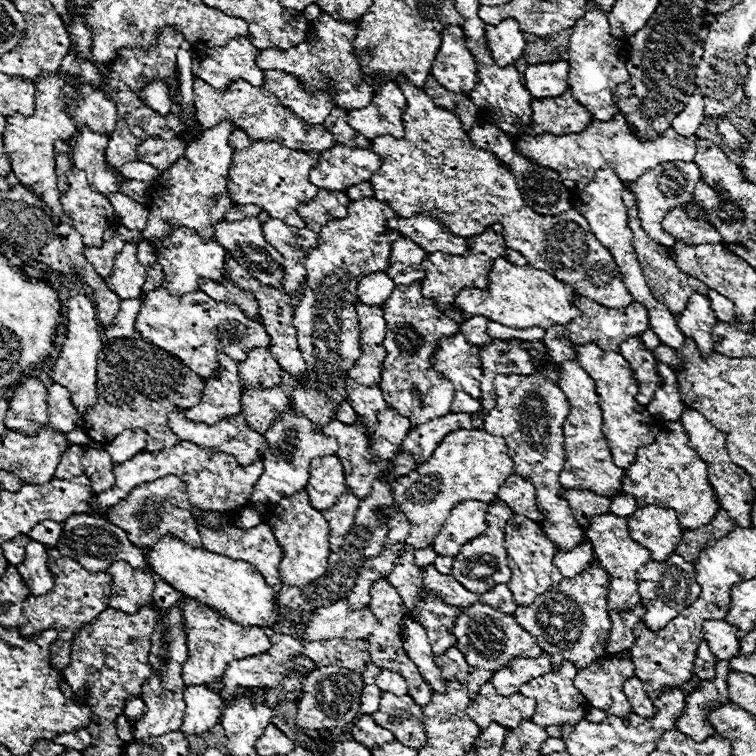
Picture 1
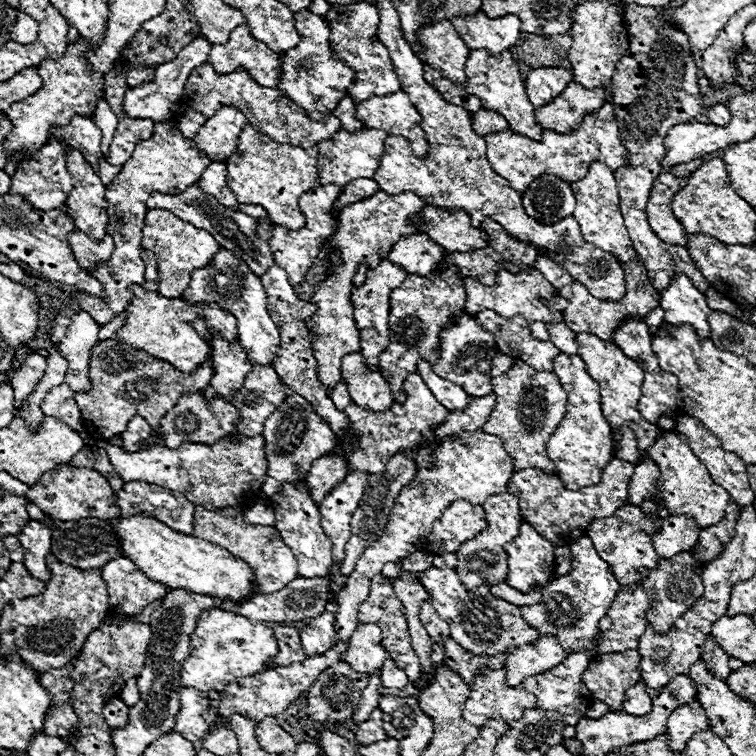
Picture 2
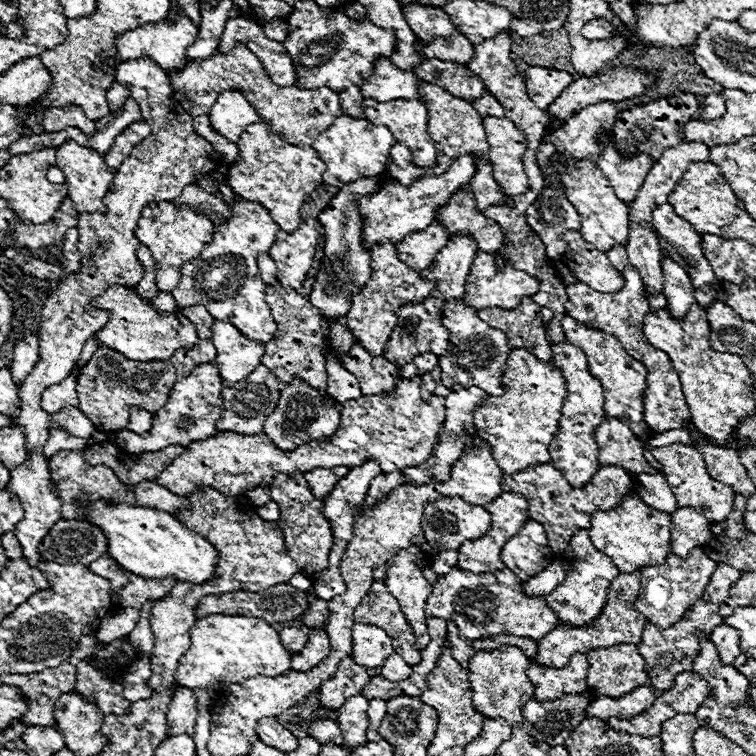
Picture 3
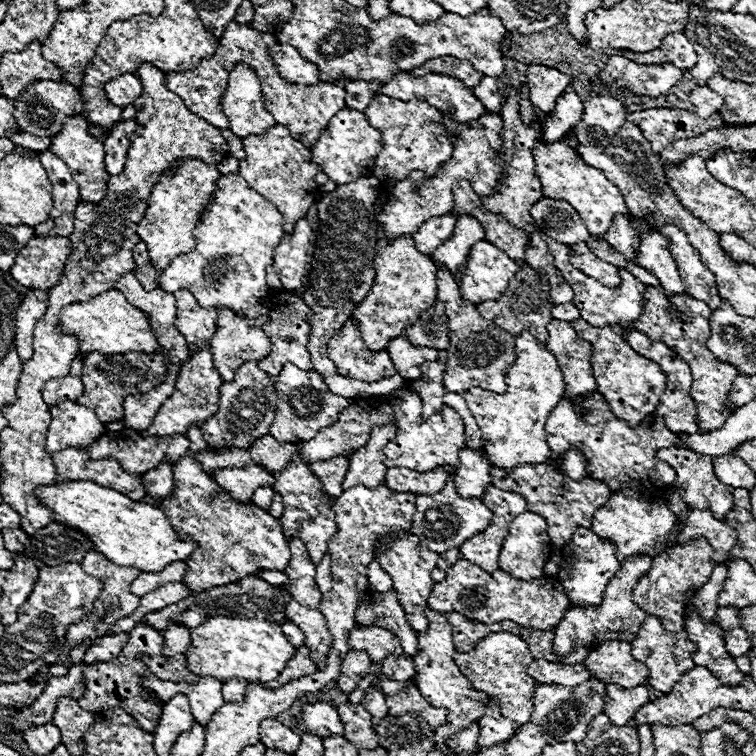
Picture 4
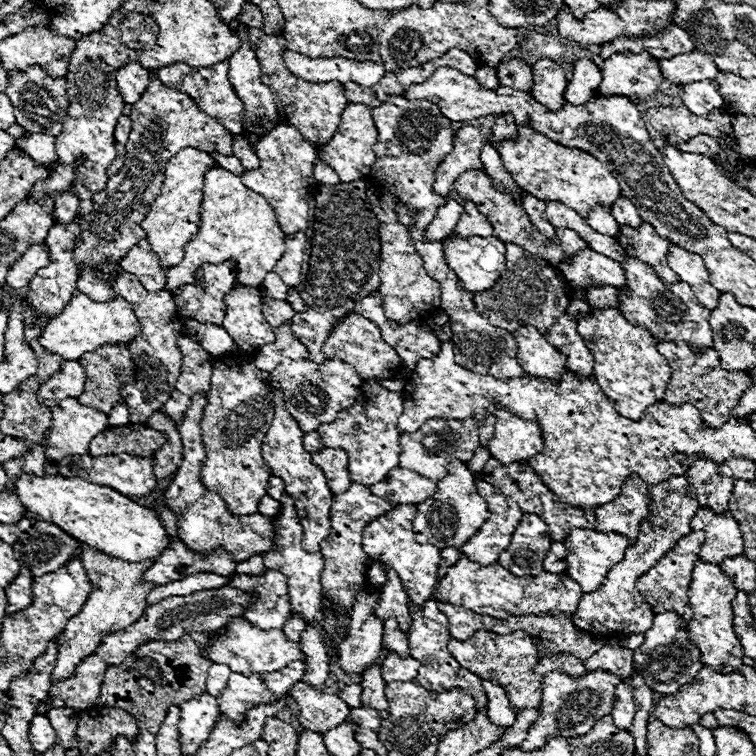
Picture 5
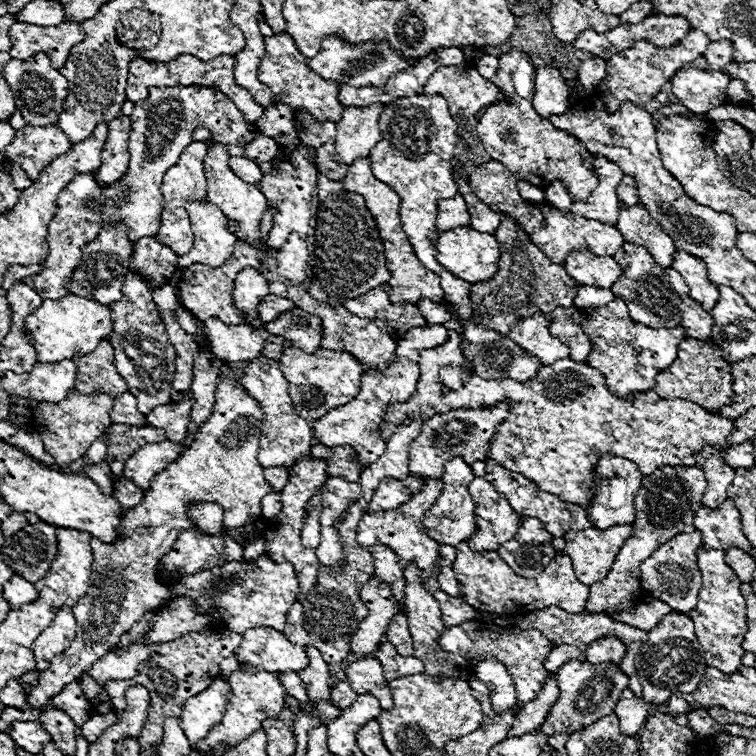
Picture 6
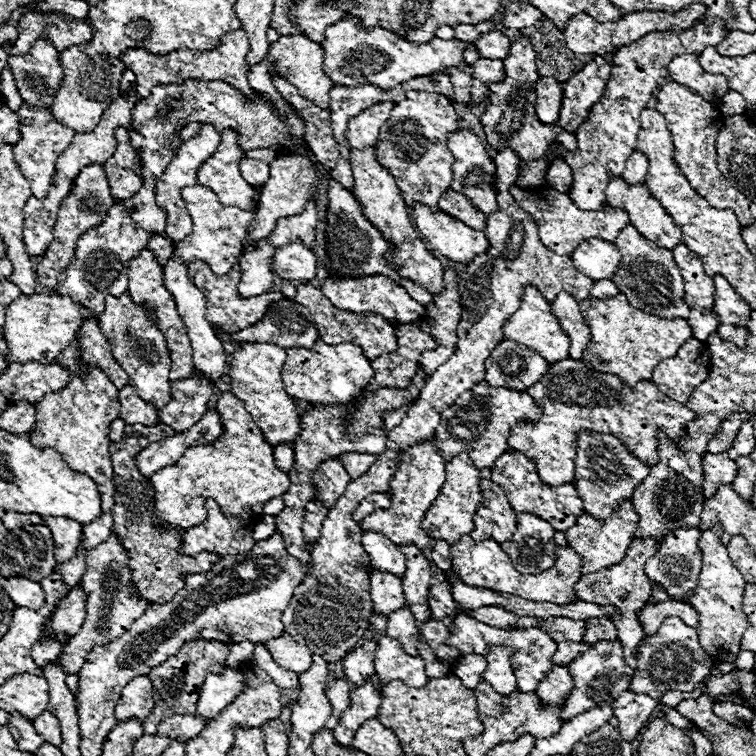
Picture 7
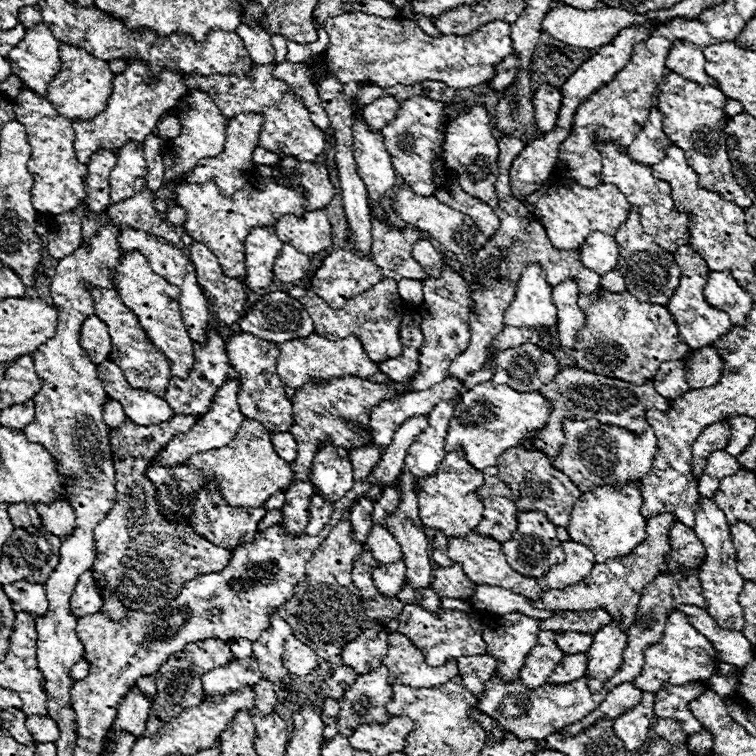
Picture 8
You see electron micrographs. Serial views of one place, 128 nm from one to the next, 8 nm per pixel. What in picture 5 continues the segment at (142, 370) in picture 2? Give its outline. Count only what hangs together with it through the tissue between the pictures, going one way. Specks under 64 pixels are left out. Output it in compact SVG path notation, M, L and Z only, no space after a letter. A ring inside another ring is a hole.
M226 260L222 264L200 266L196 270L196 282L194 284L184 284L184 286L172 290L178 314L180 316L184 314L186 318L194 318L194 320L200 320L200 322L212 322L212 324L220 326L220 322L224 322L224 316L226 316L224 298L232 290L236 274L238 274L238 266L236 266L234 260ZM104 346L104 350L96 350L96 354L84 354L84 358L80 358L78 362L86 370L84 392L78 396L78 402L86 404L86 406L94 406L96 410L110 414L114 404L122 400L120 388L124 384L132 382L136 376L136 366L134 366L134 360L130 358L128 350L124 346Z

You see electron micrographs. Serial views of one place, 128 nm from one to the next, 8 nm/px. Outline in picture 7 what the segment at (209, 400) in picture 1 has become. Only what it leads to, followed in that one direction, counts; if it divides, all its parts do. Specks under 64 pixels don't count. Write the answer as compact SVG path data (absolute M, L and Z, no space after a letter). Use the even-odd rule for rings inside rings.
M268 238L260 240L256 246L248 246L240 258L242 278L238 292L244 298L258 296L270 292L274 286L274 272L270 268L276 246L268 242Z

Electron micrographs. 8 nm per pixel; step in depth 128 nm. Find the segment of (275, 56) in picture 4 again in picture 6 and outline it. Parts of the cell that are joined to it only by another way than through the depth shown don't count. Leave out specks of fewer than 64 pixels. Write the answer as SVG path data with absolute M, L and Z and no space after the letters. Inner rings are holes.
M328 36L324 38L324 46L320 50L320 54L316 54L314 58L308 60L308 66L322 78L326 80L334 80L340 84L350 84L350 86L386 86L390 76L406 70L410 66L414 66L414 58L406 60L404 56L396 54L396 50L392 50L392 46L388 42L360 42L360 44L350 44L346 40L342 40L340 36Z

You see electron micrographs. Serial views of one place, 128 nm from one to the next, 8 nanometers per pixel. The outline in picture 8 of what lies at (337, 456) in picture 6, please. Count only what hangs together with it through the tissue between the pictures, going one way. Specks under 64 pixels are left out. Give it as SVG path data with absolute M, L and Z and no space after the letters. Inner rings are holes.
M376 444L352 448L350 462L352 462L352 470L354 470L354 480L366 478L372 472L372 468L380 462L380 456L382 456L382 448Z

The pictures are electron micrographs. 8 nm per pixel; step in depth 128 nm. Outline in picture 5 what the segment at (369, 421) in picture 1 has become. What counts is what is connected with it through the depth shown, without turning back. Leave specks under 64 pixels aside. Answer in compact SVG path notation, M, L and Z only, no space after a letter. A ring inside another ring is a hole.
M350 312L340 322L336 322L336 326L332 328L332 334L324 342L322 350L324 350L326 358L340 358L340 360L348 362L358 372L360 378L392 378L400 372L400 358L392 350L392 346L388 346L382 340L380 328L374 322L370 322L364 316L354 314L354 312Z

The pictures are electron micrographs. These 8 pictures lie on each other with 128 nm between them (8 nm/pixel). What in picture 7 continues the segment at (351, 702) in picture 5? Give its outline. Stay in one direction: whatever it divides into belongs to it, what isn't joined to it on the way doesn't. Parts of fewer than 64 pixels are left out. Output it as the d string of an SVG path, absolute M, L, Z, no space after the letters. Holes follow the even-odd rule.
M336 678L332 684L328 684L328 690L326 690L326 696L328 696L328 702L332 704L332 716L330 720L326 722L326 730L334 730L338 726L338 720L342 716L342 712L350 706L350 684L342 678Z

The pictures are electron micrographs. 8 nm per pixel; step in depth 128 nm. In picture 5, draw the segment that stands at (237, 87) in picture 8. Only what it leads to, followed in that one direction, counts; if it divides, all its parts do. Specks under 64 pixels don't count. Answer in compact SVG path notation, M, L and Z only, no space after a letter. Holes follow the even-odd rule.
M152 78L144 96L132 106L130 114L134 122L134 136L126 144L126 160L120 172L112 178L108 178L106 188L100 192L94 192L92 200L92 218L84 216L80 232L80 244L76 246L76 262L78 268L84 264L98 266L108 256L112 260L120 260L128 254L132 246L136 246L140 240L146 238L146 232L140 230L140 222L150 210L150 204L158 198L160 186L164 180L164 166L166 162L176 156L180 150L194 146L204 152L218 152L222 156L232 156L232 140L234 134L230 134L224 124L218 118L208 116L202 112L188 94L180 90L172 90L164 86L160 80Z

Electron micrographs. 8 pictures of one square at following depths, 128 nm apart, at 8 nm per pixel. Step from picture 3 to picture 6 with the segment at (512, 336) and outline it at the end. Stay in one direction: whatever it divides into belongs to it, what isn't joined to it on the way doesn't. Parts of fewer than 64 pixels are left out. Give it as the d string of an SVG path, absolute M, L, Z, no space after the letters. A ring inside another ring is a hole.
M502 216L500 226L492 234L500 242L500 262L498 270L490 280L476 282L470 286L472 294L472 320L476 324L488 326L500 334L508 334L518 318L530 316L534 312L544 312L546 318L552 318L552 310L558 306L572 306L576 292L580 288L578 282L572 280L570 274L564 272L564 264L554 264L516 224L514 218Z

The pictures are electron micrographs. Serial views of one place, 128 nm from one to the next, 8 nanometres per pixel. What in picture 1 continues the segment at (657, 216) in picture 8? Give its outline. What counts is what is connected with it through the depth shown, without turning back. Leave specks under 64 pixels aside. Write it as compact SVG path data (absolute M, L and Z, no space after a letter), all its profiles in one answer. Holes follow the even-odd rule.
M698 292L690 294L686 308L680 312L680 316L676 316L676 322L682 334L686 334L688 338L694 338L694 342L698 344L698 350L704 352L704 356L714 350L714 340L710 330L716 324L716 320L718 318L710 308L710 300Z

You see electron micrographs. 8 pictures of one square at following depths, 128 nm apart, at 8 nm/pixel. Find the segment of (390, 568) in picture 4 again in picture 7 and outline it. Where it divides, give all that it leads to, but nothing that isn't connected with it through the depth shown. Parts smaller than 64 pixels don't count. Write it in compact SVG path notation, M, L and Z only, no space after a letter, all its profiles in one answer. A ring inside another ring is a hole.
M434 436L426 438L424 442L418 442L418 446L408 446L408 450L404 450L404 454L400 458L400 468L396 468L396 478L392 478L392 490L388 490L392 506L388 510L376 510L376 512L368 514L368 518L364 518L360 526L364 528L364 532L368 532L368 530L382 532L394 544L414 544L420 550L426 550L432 540L428 538L428 534L422 530L420 524L422 524L422 518L424 518L428 506L432 506L432 502L440 494L444 476L446 476L444 460L438 454Z

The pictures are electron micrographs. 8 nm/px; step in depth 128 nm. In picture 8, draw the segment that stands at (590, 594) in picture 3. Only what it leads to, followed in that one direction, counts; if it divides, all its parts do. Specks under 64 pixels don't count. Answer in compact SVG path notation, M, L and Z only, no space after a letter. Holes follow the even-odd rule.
M630 482L620 488L608 484L596 486L592 492L586 492L584 498L580 498L580 502L576 502L568 524L568 534L574 542L586 544L594 552L596 562L626 556L646 538L646 518L642 516L640 508L642 508L640 482Z

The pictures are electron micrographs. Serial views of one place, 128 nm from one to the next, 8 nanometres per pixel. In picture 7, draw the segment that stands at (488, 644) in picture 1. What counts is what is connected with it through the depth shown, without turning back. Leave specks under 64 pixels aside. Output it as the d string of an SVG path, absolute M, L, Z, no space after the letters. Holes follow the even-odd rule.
M464 534L460 542L450 546L452 554L452 570L460 576L462 582L468 586L480 586L480 588L494 588L498 592L508 592L532 602L552 602L552 604L572 604L576 602L574 598L574 584L582 576L582 556L572 550L572 546L558 546L558 558L550 570L540 572L538 576L528 576L520 574L514 570L510 564L510 556L500 548L500 544L492 538L488 540L472 540L470 536Z

